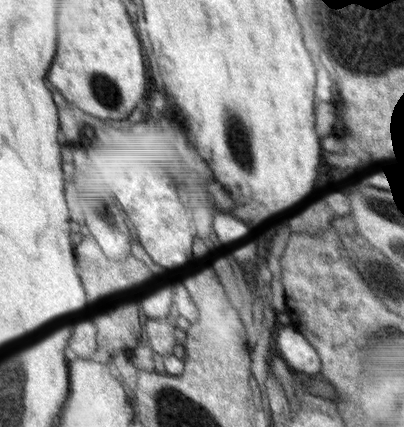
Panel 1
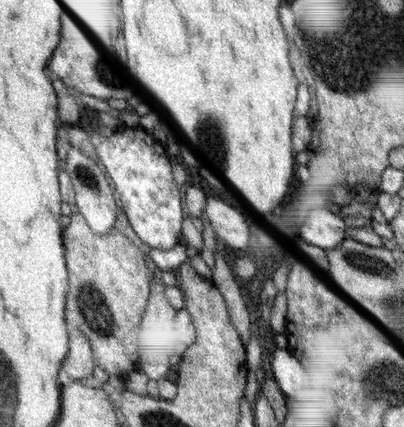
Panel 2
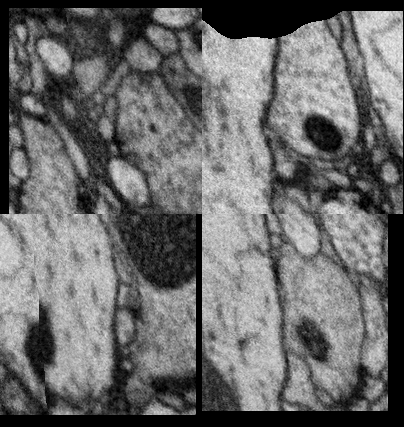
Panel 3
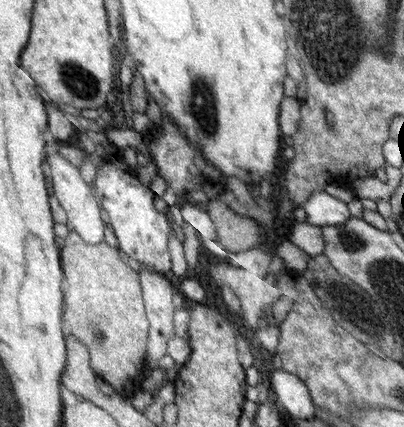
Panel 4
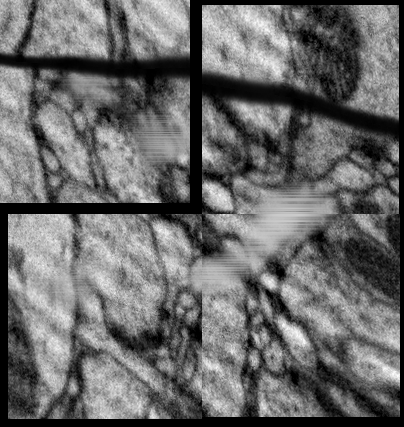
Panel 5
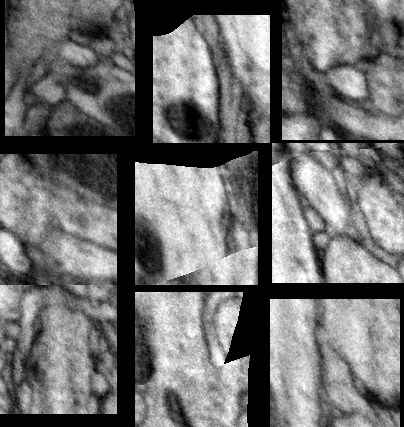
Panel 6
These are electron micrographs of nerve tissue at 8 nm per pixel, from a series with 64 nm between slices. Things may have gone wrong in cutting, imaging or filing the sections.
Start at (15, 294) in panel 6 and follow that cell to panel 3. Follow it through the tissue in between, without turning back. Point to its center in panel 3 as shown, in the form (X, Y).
(374, 358)

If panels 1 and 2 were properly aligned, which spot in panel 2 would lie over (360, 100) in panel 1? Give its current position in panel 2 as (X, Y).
(338, 116)

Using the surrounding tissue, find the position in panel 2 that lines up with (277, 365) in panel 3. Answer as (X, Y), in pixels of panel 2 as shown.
(55, 334)

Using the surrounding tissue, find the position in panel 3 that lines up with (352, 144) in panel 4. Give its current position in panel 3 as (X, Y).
(184, 352)

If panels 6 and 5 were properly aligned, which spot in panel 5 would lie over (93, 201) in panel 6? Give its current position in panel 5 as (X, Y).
(384, 305)

